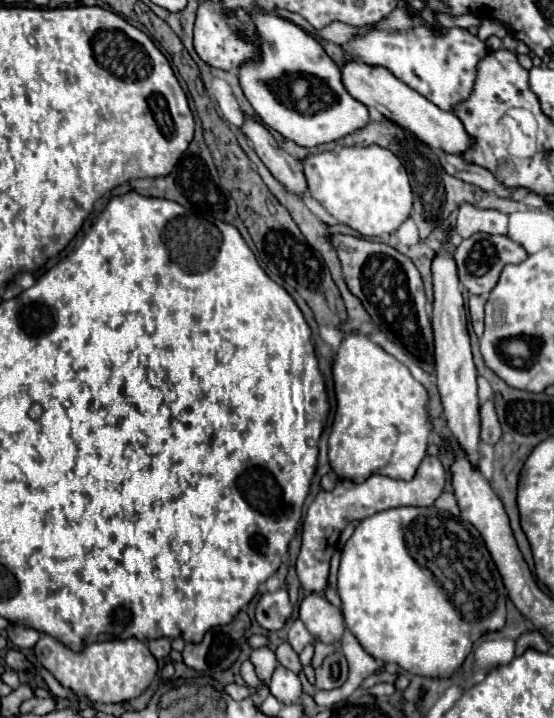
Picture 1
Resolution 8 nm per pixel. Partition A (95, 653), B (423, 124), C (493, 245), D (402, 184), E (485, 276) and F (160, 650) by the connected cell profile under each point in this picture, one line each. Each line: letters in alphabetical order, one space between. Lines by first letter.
A
B
C E
D
F

